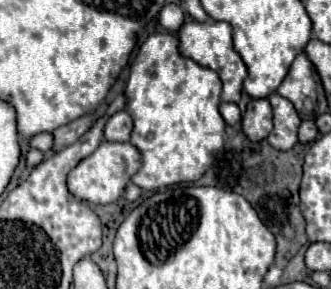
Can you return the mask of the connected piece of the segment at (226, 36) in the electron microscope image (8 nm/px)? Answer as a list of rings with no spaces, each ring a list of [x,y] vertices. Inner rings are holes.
[[[210,21],[210,23],[186,23],[180,31],[180,51],[184,57],[194,59],[198,65],[216,71],[222,79],[222,101],[238,103],[242,95],[242,81],[246,79],[246,65],[242,57],[232,47],[232,27],[226,21]]]

